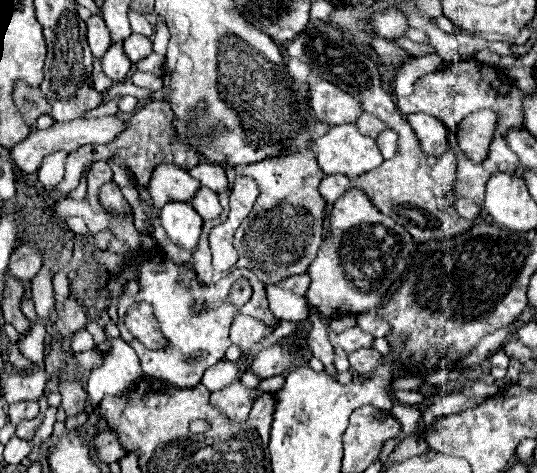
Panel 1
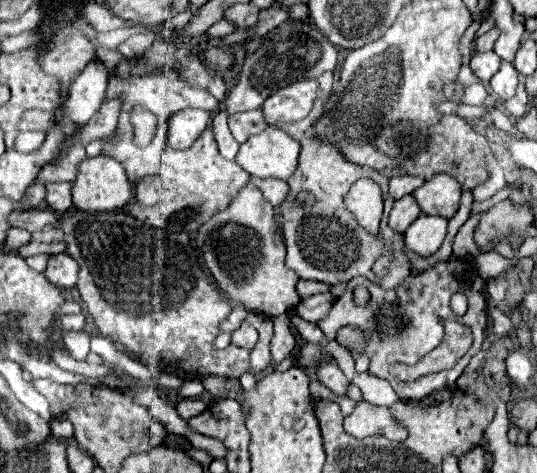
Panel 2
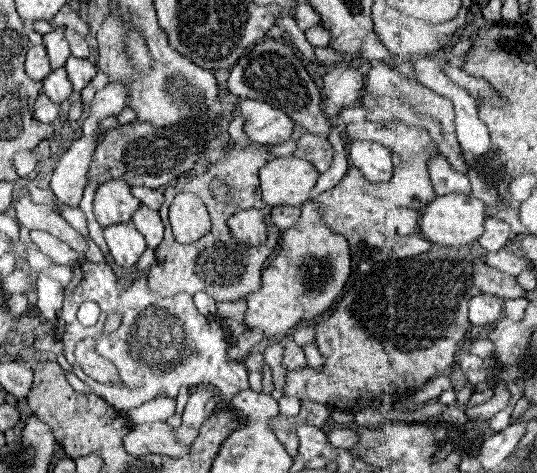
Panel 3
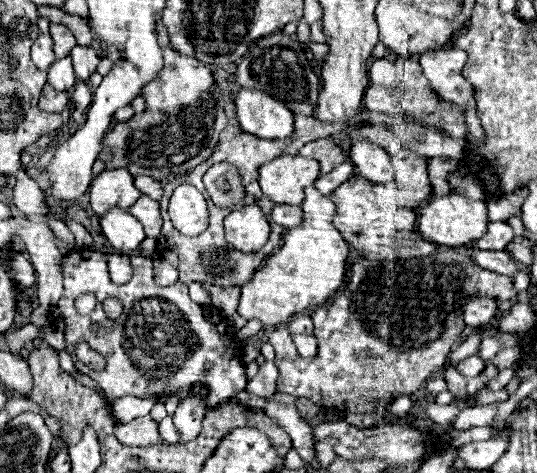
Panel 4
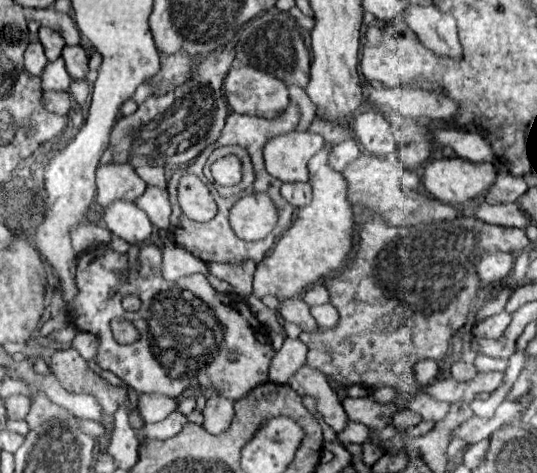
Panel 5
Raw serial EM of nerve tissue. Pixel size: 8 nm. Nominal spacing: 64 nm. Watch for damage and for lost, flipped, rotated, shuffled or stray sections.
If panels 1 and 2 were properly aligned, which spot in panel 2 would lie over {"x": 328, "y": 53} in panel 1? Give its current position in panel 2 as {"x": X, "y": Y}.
{"x": 294, "y": 56}

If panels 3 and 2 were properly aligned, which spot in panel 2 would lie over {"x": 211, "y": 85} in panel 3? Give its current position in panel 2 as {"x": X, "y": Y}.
{"x": 353, "y": 66}

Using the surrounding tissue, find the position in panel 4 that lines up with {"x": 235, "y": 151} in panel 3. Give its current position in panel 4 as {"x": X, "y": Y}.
{"x": 237, "y": 146}

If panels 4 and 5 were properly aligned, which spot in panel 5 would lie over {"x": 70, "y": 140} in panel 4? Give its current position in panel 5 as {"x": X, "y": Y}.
{"x": 72, "y": 142}

